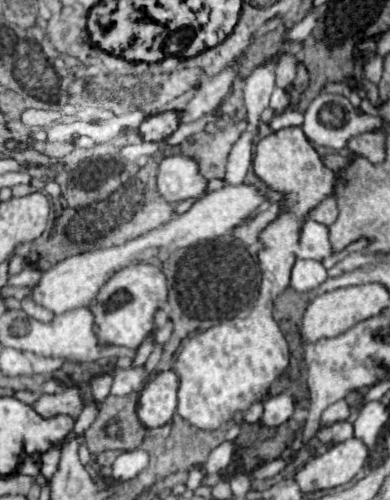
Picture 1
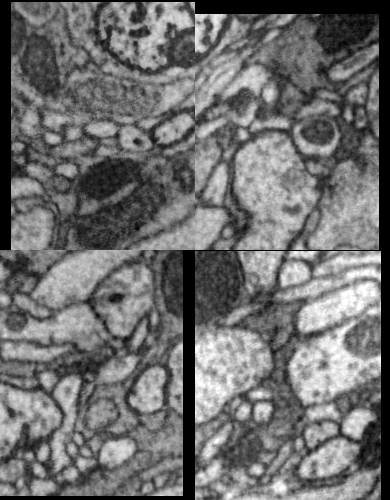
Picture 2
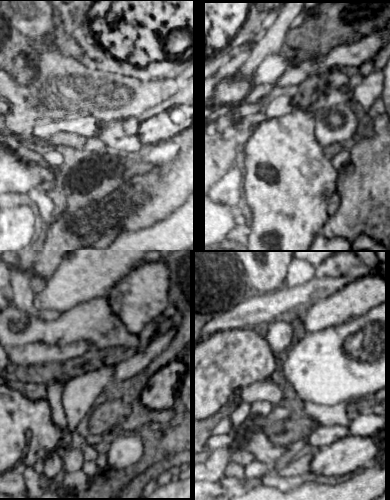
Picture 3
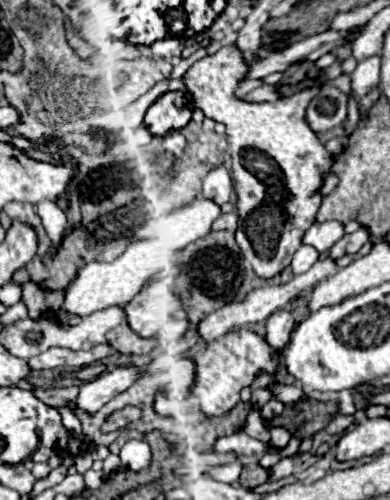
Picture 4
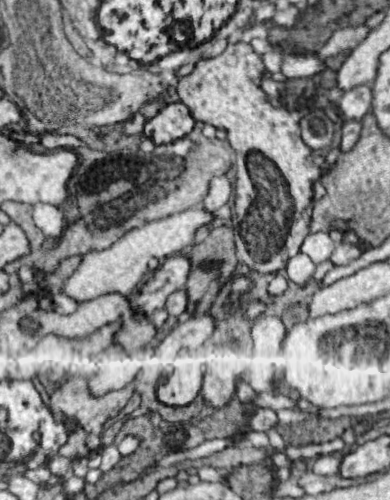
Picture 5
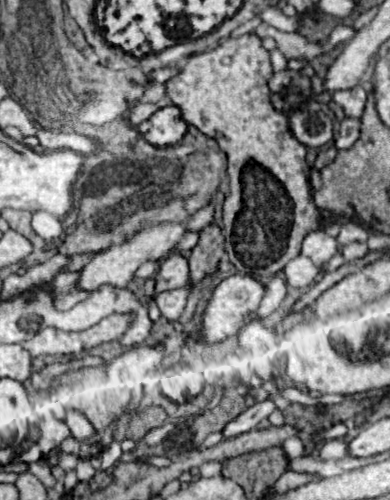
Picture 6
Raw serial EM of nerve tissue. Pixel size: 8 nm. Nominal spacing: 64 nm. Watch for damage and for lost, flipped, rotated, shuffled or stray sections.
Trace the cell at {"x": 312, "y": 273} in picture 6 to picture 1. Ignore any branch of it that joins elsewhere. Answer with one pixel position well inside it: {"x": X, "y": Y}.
{"x": 307, "y": 275}

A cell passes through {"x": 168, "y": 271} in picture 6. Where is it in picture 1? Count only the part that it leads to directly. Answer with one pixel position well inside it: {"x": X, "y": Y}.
{"x": 124, "y": 307}

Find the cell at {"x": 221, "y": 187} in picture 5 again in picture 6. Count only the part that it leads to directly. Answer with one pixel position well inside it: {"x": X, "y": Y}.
{"x": 204, "y": 217}

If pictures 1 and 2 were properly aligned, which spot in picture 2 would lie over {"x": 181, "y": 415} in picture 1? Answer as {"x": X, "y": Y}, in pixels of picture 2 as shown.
{"x": 166, "y": 408}

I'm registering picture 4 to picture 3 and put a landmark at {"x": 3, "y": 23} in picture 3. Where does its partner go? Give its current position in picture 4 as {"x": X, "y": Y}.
{"x": 5, "y": 35}

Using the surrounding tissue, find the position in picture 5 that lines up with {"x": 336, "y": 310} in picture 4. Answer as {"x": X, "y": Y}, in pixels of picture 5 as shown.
{"x": 332, "y": 326}

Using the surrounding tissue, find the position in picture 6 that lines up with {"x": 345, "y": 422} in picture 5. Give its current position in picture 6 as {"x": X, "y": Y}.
{"x": 347, "y": 408}

